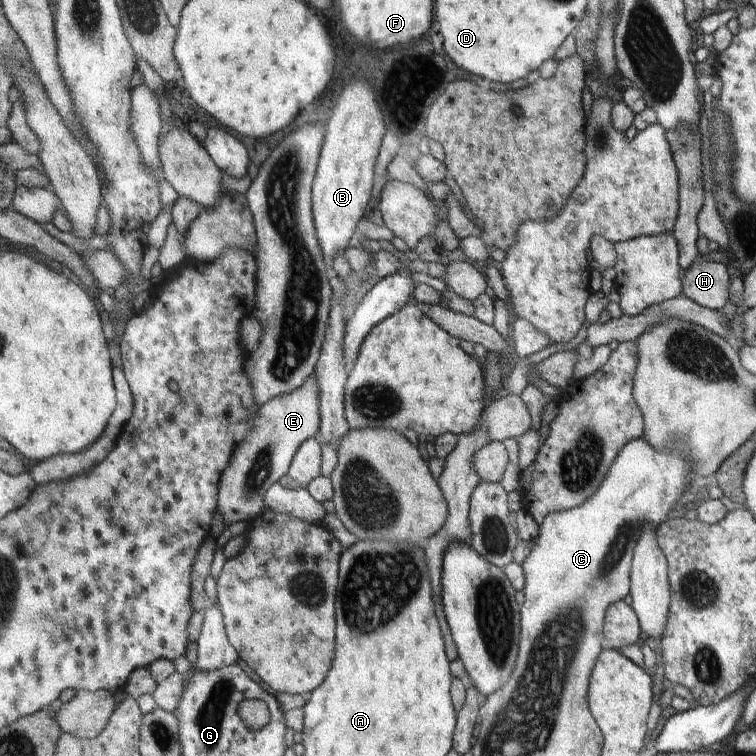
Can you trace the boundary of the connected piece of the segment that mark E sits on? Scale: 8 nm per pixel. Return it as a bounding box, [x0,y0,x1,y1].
[218,376,320,528]

